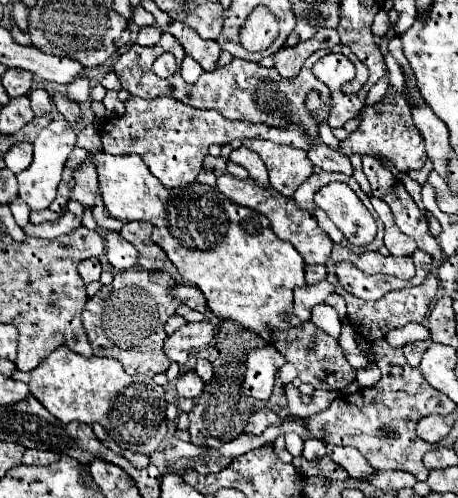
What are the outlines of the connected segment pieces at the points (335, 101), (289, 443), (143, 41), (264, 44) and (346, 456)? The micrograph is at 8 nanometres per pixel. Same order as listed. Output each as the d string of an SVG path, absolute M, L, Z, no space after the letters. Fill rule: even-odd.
M334 93L332 95L332 111L328 113L328 125L342 127L348 119L354 119L364 107L364 97L362 93L354 95L344 95L344 93Z
M286 433L284 437L286 437L286 449L288 449L288 453L290 453L292 457L302 455L302 443L304 443L304 441L302 441L296 433Z
M142 27L138 31L138 37L136 37L138 45L154 47L154 45L158 45L158 41L160 41L160 31L156 27Z
M256 7L240 27L240 43L246 51L268 49L278 33L278 21L266 7Z
M326 445L326 451L328 457L332 457L340 467L344 467L352 479L364 481L364 477L372 477L374 469L368 465L368 461L364 459L364 455L360 455L358 449Z

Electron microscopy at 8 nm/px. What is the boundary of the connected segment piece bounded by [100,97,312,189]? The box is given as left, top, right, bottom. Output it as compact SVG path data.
M130 97L124 115L104 121L100 137L104 153L140 155L150 173L158 177L168 189L174 189L178 185L184 187L196 181L202 169L202 161L208 155L208 147L212 143L232 143L234 139L268 139L274 143L300 147L304 151L312 147L312 139L304 131L296 129L296 125L288 125L288 129L272 129L270 125L254 125L250 121L230 121L216 111L194 109L180 101L174 101L172 97L156 97L150 101Z

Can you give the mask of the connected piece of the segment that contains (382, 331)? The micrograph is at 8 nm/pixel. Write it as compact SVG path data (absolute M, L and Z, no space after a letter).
M430 275L430 277L426 277L426 279L422 281L422 285L412 287L410 291L408 291L408 289L404 289L404 291L390 291L390 293L386 293L382 299L378 299L378 301L364 301L364 299L358 299L358 297L354 297L354 295L346 293L346 291L340 287L340 283L338 283L336 277L326 277L326 281L332 283L332 285L334 285L334 291L344 297L344 301L346 301L346 305L348 305L348 321L352 323L354 331L356 331L362 339L366 339L366 341L370 341L370 343L376 341L376 339L386 337L386 333L388 333L390 329L394 329L394 327L404 327L406 323L412 323L412 321L414 321L414 323L422 323L424 317L426 317L426 313L428 313L430 303L434 301L436 289L438 289L438 279L436 279L434 275Z

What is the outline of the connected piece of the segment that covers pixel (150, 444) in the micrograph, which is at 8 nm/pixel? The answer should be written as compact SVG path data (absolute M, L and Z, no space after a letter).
M58 347L36 369L28 373L16 369L12 379L24 381L30 393L62 423L82 421L88 425L104 425L106 433L122 449L150 455L166 437L164 387L156 385L150 377L128 375L116 359L86 359L68 347Z

